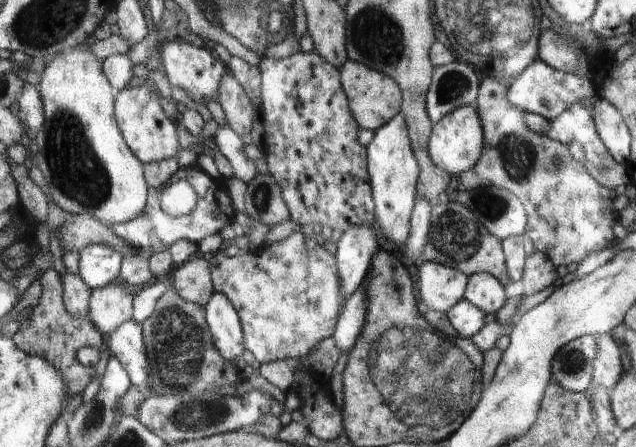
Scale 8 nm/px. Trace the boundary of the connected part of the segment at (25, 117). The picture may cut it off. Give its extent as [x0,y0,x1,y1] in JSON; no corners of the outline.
[17,83,46,136]

